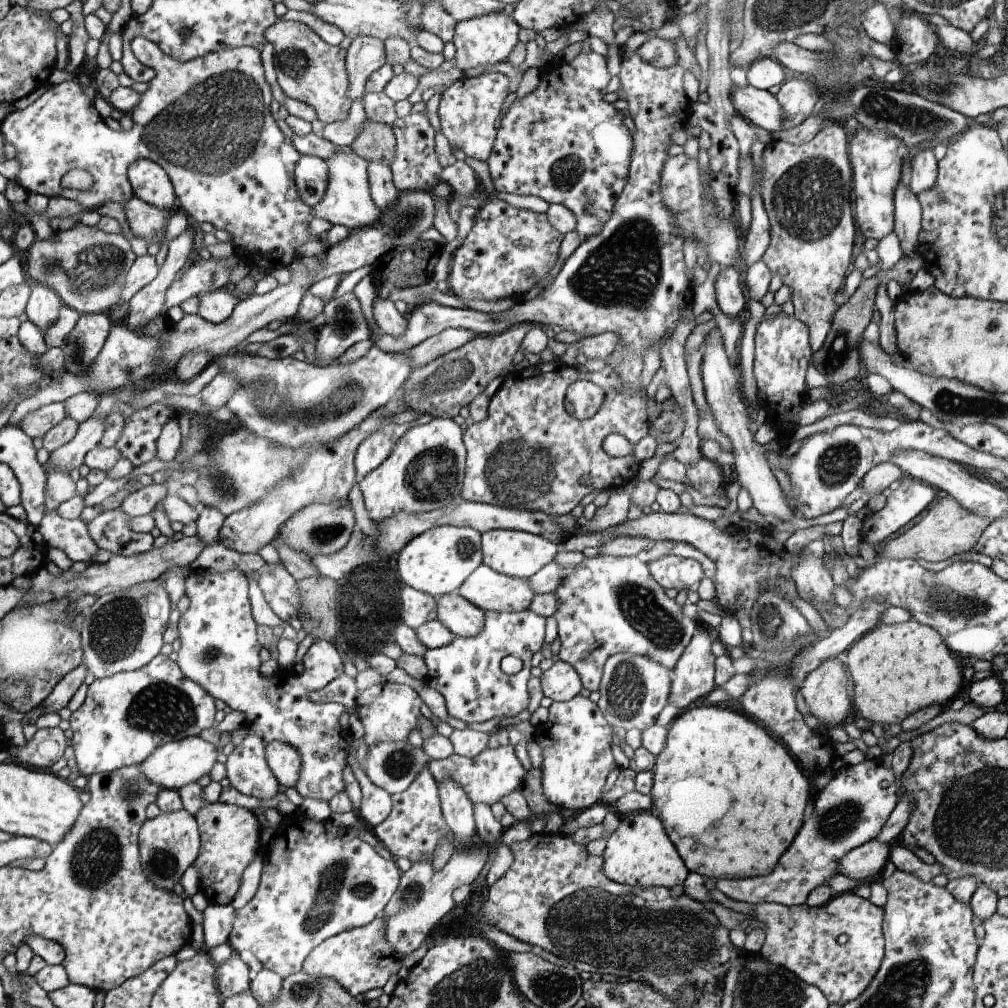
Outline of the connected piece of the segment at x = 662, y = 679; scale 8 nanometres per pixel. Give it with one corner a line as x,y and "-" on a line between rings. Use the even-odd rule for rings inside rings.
619,653
608,657
606,665
603,667
602,684
599,686
602,695
598,700
600,711
607,719
608,725
613,728
623,728
627,732
631,729
637,729
643,732
657,723
660,712
668,702
668,694
671,694
670,684
672,682
673,680
670,680
670,669
664,667
662,663
656,663
654,659
627,653

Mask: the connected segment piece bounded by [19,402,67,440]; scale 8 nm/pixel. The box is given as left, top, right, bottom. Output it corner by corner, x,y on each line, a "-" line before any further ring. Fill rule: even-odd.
63,402
43,405
36,411
27,413
22,418
19,429
32,440
43,438
50,428
59,424
66,416

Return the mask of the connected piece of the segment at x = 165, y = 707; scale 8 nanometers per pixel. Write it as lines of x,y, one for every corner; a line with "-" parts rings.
160,654
160,657
155,657
152,662
143,668
134,671
123,671
122,673
117,673
110,677
96,679
92,684
90,684
84,704
82,704
82,706
80,706
80,708
78,708
78,710
76,710
69,719
71,727
68,733
70,746
74,749
76,764
78,765
78,770
80,770
82,775
90,778
96,774
113,773
116,770
129,765
140,765
142,761
144,761
144,759
146,759
147,756
150,755
159,745
171,741
183,740
188,736
194,737
200,735
202,730
212,727
212,724
214,724
214,714
216,714
216,712
216,708
214,708
214,698
211,694
208,691
204,691
198,683
194,683
191,679
184,676
178,663
170,660
169,656
163,656

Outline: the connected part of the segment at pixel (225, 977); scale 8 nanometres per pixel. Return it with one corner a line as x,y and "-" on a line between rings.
233,951
224,963
220,963
216,983
219,984
220,998
223,1000
249,992
251,982
252,976
249,967
236,951

